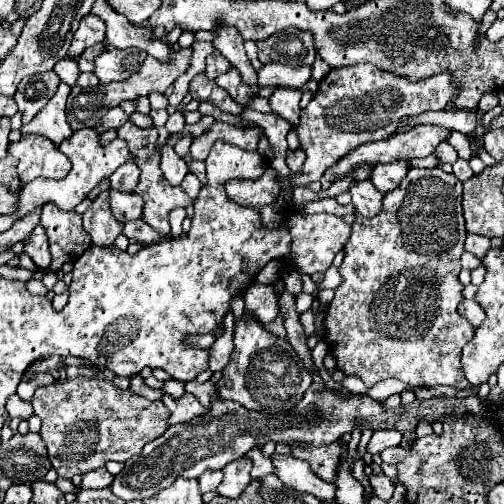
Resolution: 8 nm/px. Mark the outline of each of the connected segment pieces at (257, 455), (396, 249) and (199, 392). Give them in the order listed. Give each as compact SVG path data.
M258 448L250 450L246 456L248 456L248 458L252 458L253 468L251 471L251 478L253 480L268 474L274 474L274 466L272 462L270 462L268 458L264 458L264 456L262 456L262 452L260 452Z
M436 166L436 168L410 168L408 176L400 182L400 186L384 196L384 208L380 210L380 216L366 218L366 216L356 214L356 220L352 224L352 234L344 246L346 256L338 268L340 276L342 276L342 284L336 288L334 300L328 304L326 318L324 318L324 342L328 344L336 364L340 368L344 368L346 374L360 376L368 388L384 378L398 378L404 384L408 384L410 388L434 388L434 386L452 386L456 390L472 388L462 372L462 366L460 366L462 348L474 336L474 328L458 314L458 304L464 300L464 296L462 296L464 284L458 280L458 272L462 270L460 256L464 252L464 238L466 238L466 228L464 228L464 218L462 218L462 182L454 174L444 172L440 166Z
M186 382L186 392L194 394L206 408L210 408L210 400L214 396L218 396L216 392L216 386L212 382L204 382L204 384L198 384L198 382Z

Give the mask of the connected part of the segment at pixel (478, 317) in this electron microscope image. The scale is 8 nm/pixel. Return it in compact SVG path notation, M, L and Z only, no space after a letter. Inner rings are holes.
M464 300L460 306L460 314L474 326L478 328L484 320L484 310L480 308L480 304L476 304L476 300Z

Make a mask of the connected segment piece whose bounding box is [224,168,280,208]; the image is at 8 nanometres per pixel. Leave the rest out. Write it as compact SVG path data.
M268 168L266 174L262 174L258 180L230 180L226 182L226 194L230 200L240 202L248 208L262 208L266 204L272 204L280 192L280 188L274 186L274 170Z

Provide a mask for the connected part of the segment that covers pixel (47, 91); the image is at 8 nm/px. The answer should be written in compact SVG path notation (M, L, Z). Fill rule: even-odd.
M48 70L48 72L26 76L18 84L18 90L14 94L14 100L18 102L18 108L22 112L24 124L30 122L40 112L40 108L44 108L44 104L56 92L58 82L60 82L60 78L56 76L56 72L54 70Z

